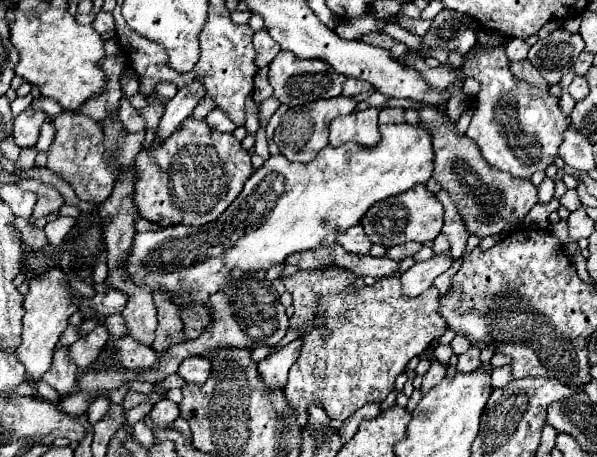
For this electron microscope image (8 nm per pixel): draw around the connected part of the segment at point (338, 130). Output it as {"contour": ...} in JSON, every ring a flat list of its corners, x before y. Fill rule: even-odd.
{"contour":[[368,108,338,116,330,122,330,144,340,146,344,142,356,142,362,146,376,146,380,142,378,108]]}

